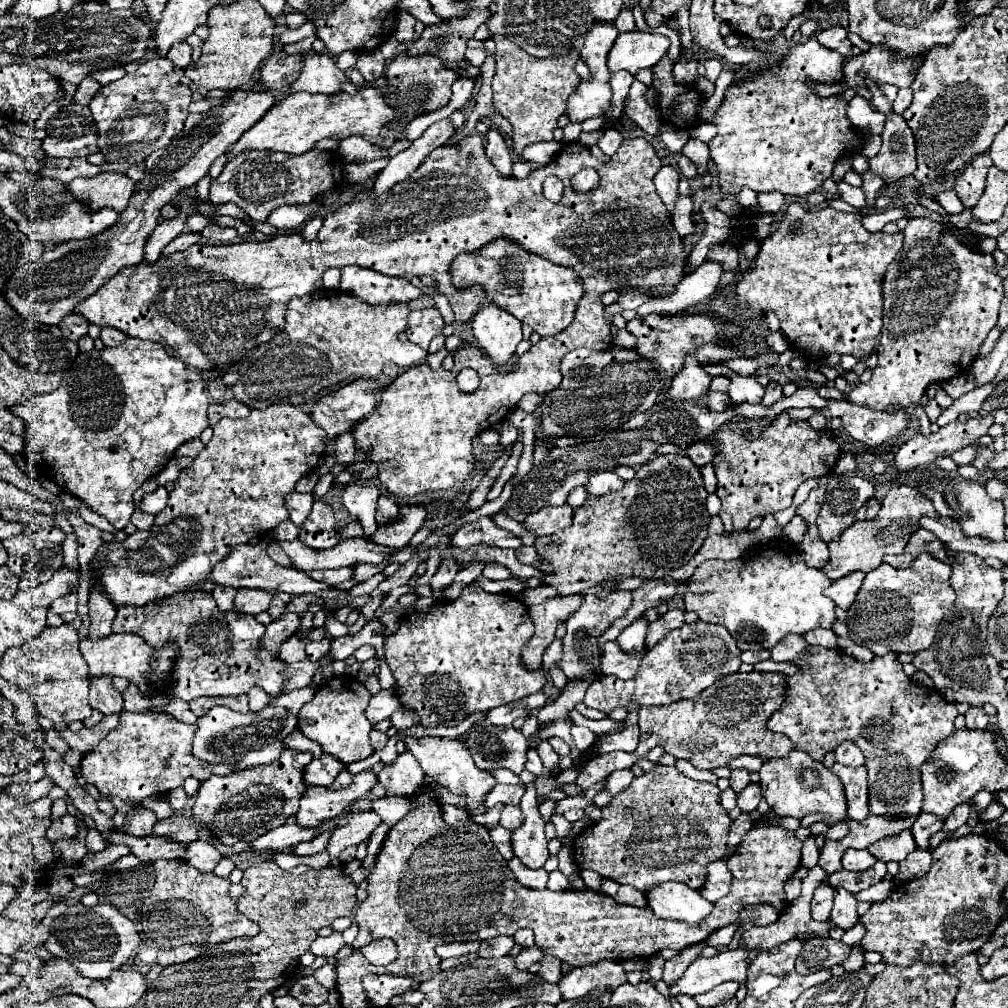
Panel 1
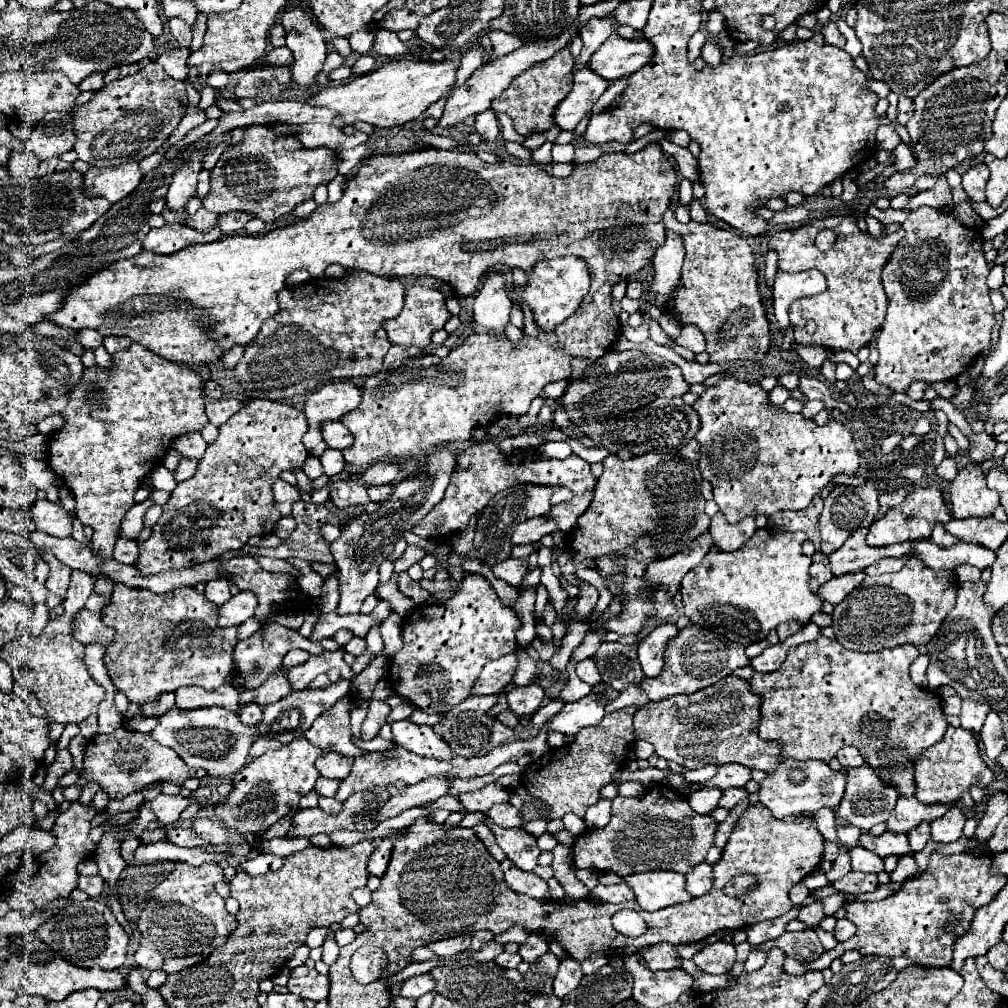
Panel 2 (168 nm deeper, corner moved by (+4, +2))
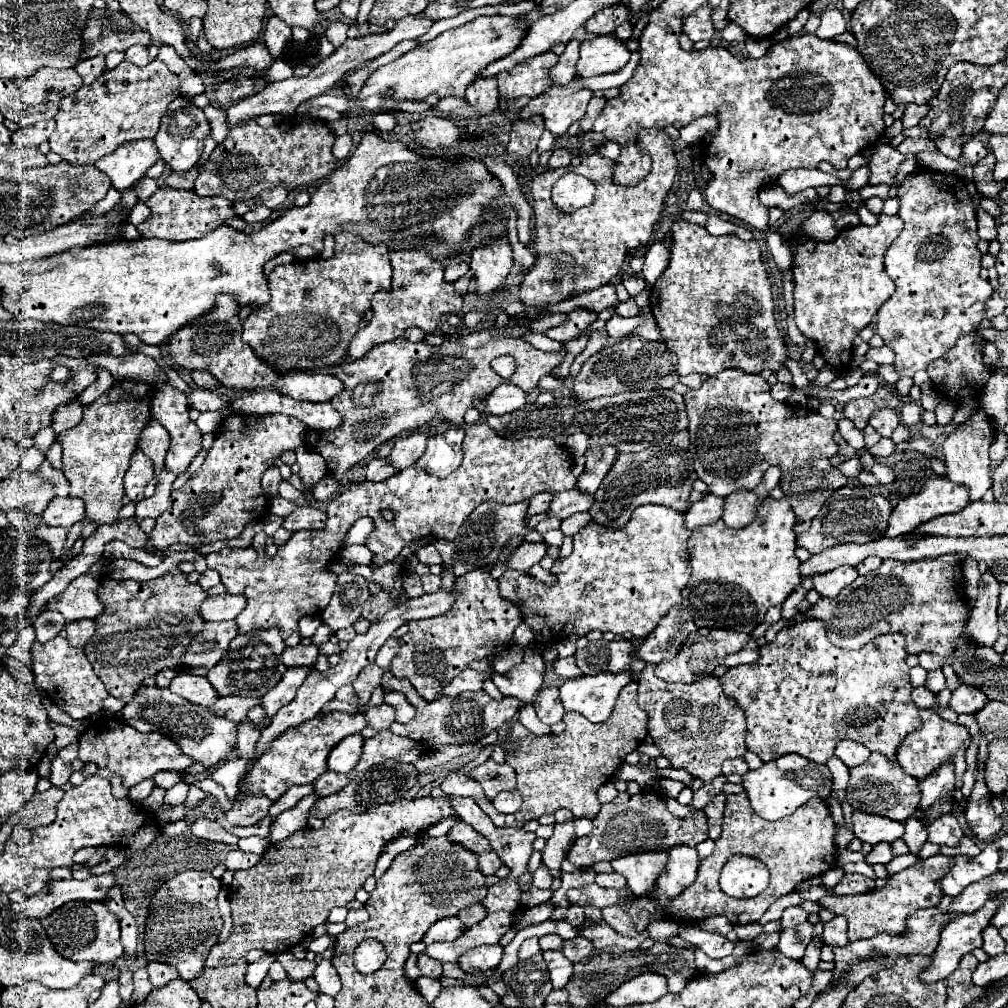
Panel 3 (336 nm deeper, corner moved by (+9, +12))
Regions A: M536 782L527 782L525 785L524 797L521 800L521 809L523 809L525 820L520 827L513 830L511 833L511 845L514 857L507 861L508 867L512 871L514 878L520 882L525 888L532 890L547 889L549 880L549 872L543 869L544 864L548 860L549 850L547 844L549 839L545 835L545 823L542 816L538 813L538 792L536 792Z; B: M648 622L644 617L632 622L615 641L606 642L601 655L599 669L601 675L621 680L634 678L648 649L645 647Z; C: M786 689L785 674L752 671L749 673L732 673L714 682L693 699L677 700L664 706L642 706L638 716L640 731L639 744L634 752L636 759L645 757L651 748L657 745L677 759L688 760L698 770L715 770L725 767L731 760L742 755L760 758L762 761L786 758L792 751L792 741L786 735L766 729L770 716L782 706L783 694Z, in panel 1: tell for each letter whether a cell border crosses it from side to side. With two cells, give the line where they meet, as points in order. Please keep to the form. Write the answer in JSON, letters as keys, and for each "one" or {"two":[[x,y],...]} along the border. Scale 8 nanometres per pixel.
{"A":{"two":[[514,857],[517,857],[530,868],[542,868]]},"B":{"two":[[614,641],[620,649],[633,656],[639,654],[645,647]]},"C":"one"}

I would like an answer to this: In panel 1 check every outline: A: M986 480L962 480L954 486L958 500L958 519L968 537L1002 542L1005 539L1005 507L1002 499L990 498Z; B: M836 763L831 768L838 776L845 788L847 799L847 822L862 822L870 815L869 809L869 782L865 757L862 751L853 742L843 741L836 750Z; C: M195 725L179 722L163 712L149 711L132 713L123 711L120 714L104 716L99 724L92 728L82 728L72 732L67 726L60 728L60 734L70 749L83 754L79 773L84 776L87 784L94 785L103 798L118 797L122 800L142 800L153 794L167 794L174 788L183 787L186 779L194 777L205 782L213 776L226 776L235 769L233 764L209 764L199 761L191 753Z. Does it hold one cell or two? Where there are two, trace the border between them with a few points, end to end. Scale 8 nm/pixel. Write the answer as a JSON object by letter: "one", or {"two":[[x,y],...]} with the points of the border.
{"A":"one","B":{"two":[[836,762],[849,766],[864,765]]},"C":{"two":[[120,714],[118,724],[91,750],[83,754]]}}

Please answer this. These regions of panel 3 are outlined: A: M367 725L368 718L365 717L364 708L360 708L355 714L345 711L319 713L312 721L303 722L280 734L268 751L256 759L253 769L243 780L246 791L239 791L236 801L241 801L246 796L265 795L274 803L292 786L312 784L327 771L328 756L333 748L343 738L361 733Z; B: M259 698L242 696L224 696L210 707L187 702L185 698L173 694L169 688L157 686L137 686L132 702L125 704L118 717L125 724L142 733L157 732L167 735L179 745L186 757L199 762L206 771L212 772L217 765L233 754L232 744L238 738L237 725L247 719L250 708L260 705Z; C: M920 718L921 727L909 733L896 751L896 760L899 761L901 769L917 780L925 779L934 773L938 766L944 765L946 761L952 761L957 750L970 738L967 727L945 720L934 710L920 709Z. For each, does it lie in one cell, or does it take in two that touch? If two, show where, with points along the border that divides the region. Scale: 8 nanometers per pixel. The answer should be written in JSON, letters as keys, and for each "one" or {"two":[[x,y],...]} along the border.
{"A":"one","B":{"two":[[208,707],[213,713],[226,717],[236,725]]},"C":"one"}

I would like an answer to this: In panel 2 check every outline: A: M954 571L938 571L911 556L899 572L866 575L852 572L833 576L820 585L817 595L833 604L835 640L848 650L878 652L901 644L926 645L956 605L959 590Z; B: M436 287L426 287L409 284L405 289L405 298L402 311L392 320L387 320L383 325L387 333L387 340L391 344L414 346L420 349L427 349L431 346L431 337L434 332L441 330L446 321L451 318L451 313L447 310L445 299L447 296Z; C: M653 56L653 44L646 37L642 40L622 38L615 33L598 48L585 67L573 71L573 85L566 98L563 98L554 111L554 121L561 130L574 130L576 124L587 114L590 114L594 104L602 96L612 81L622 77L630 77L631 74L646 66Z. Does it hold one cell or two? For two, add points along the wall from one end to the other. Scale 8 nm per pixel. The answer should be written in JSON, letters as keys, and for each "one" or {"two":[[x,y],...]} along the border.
{"A":{"two":[[866,575],[851,592],[835,607]]},"B":"one","C":{"two":[[589,63],[589,67],[595,73],[607,79],[610,83]]}}

